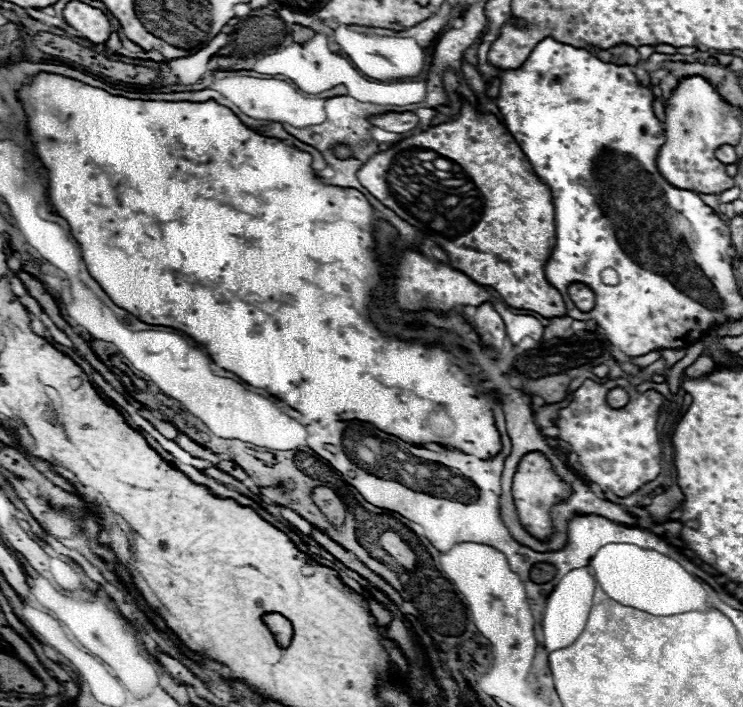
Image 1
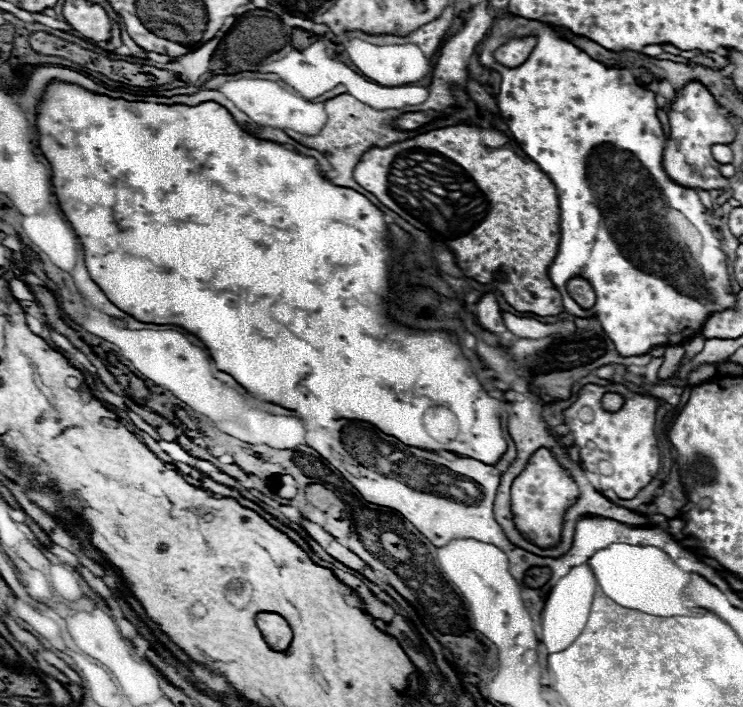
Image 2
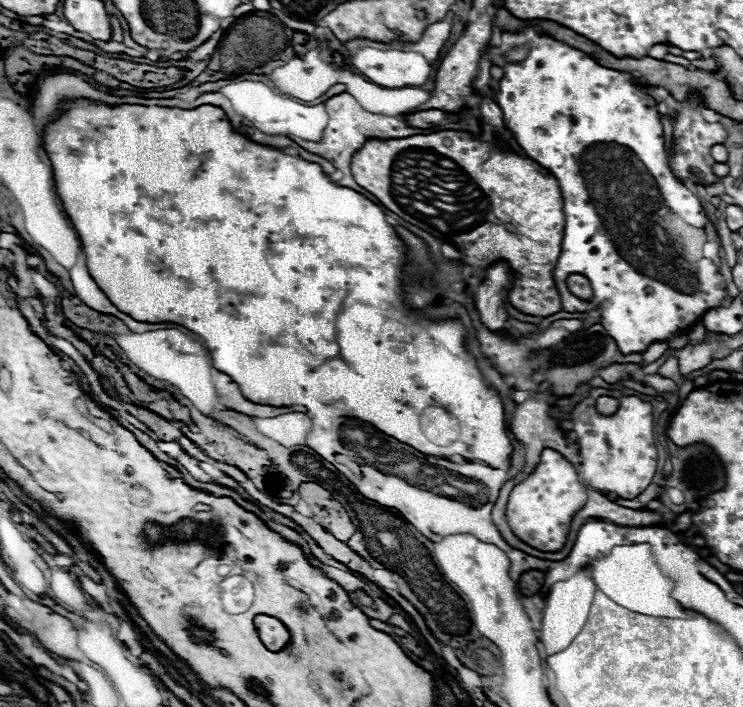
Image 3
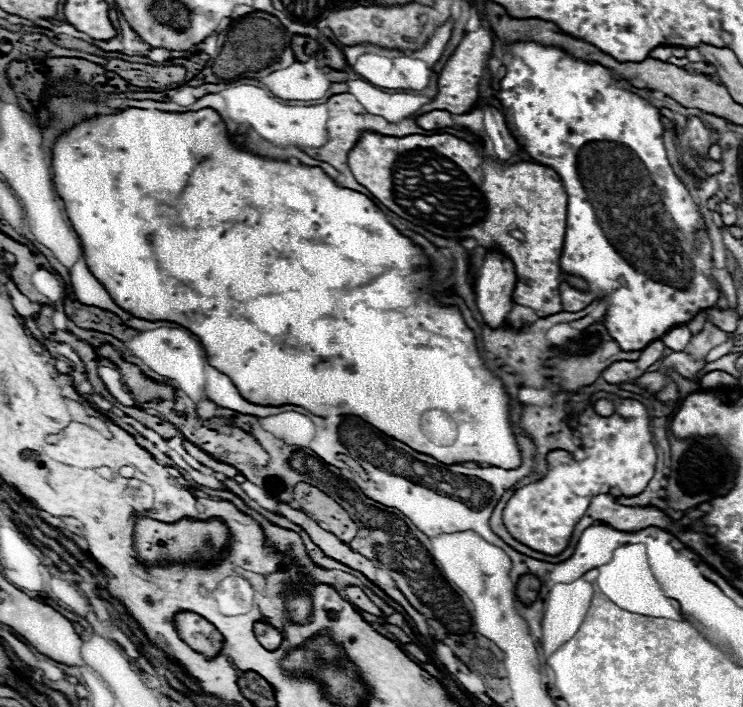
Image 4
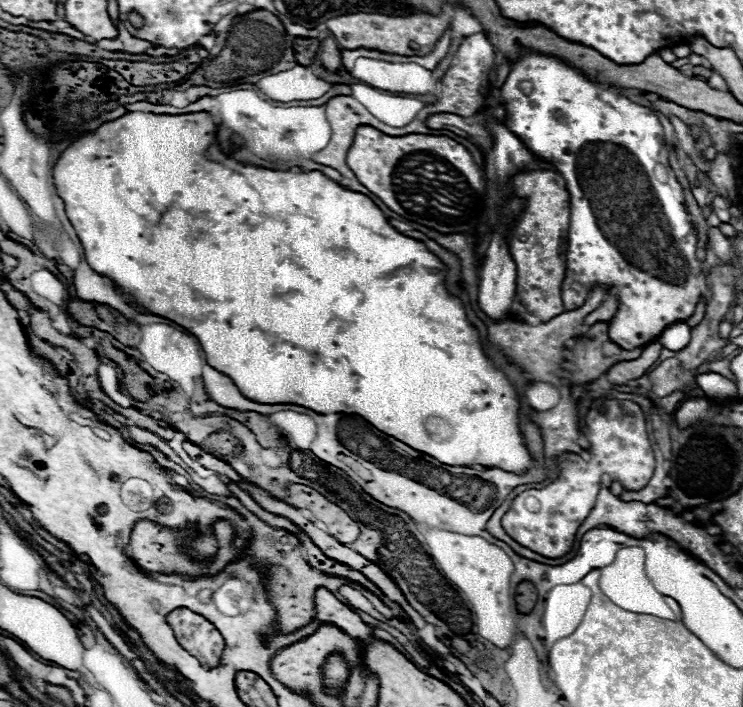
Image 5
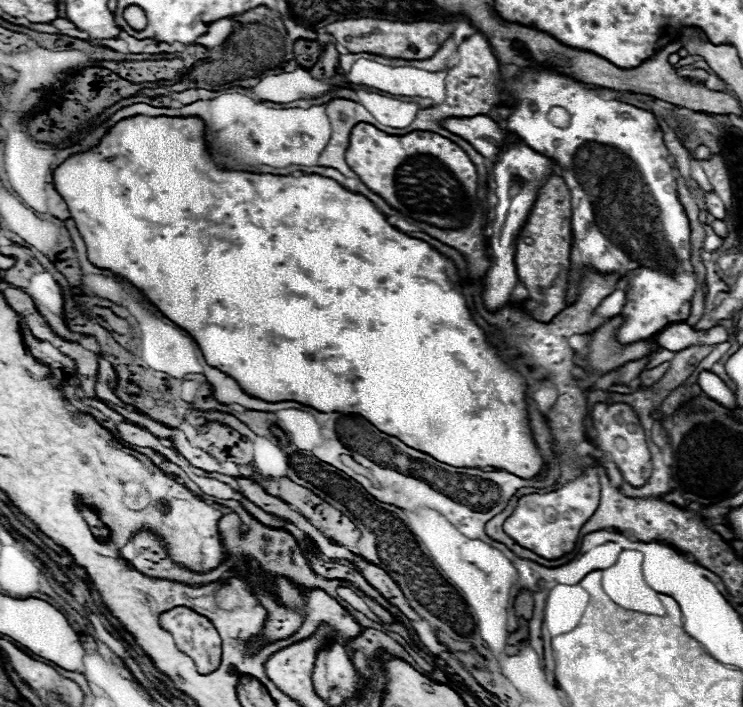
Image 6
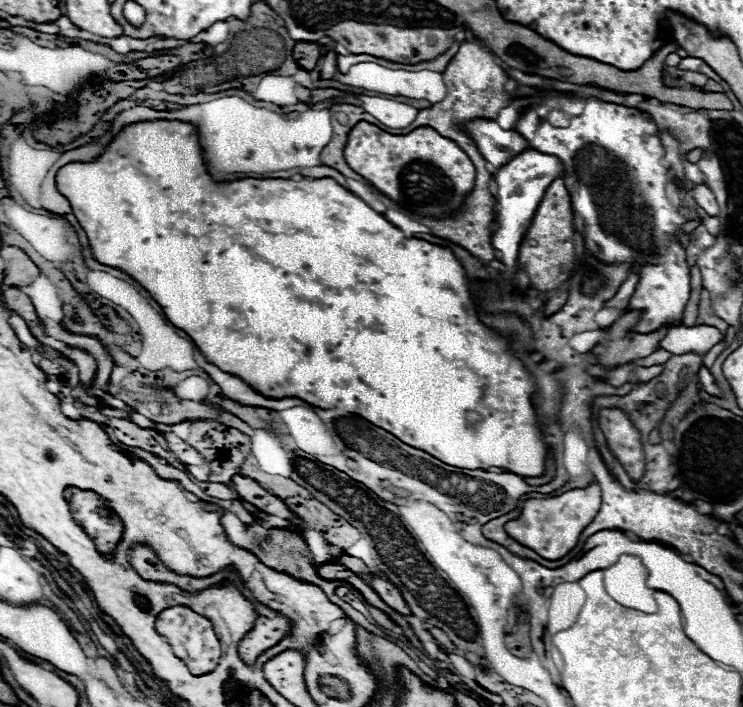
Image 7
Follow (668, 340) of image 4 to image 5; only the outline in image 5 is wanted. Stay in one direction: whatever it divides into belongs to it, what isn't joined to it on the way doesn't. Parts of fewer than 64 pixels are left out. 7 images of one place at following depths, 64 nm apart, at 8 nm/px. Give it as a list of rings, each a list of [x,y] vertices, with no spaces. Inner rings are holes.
[[[684,322],[672,324],[672,326],[668,326],[668,330],[664,330],[664,334],[658,340],[668,350],[674,350],[674,352],[682,350],[690,342],[690,326]]]

